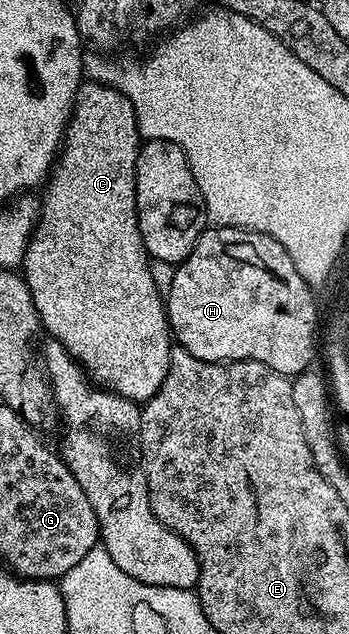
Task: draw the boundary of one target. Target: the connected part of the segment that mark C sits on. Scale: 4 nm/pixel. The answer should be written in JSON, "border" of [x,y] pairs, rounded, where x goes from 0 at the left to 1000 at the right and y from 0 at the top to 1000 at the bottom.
{"border":[[[244,128],[235,129],[232,139],[221,144],[221,159],[209,166],[209,183],[198,186],[198,194],[186,200],[186,218],[178,224],[172,240],[163,246],[160,257],[152,259],[152,267],[140,273],[135,287],[126,290],[123,303],[115,309],[117,330],[112,334],[112,344],[106,349],[106,356],[97,358],[92,372],[72,394],[72,413],[66,416],[66,438],[72,448],[83,451],[83,461],[95,470],[95,479],[106,489],[106,497],[117,503],[117,514],[135,524],[138,533],[163,535],[178,544],[181,550],[192,550],[192,557],[203,557],[203,563],[229,573],[235,582],[244,584],[246,591],[255,593],[258,599],[275,609],[307,615],[327,617],[332,623],[347,623],[355,629],[378,629],[384,636],[395,639],[410,639],[430,629],[438,621],[456,614],[456,607],[467,607],[467,595],[479,595],[479,582],[484,580],[484,557],[490,552],[490,524],[484,519],[484,500],[473,495],[473,475],[467,470],[467,459],[450,454],[450,440],[438,435],[438,427],[427,420],[433,420],[433,410],[427,401],[415,396],[415,388],[410,386],[410,374],[398,368],[398,349],[393,347],[393,312],[387,311],[387,273],[393,271],[393,249],[404,240],[407,216],[393,202],[393,192],[387,191],[387,172],[375,166],[375,159],[364,159],[364,153],[352,147],[341,147],[341,140],[327,137],[312,137],[304,131],[281,131],[275,128]]]}

